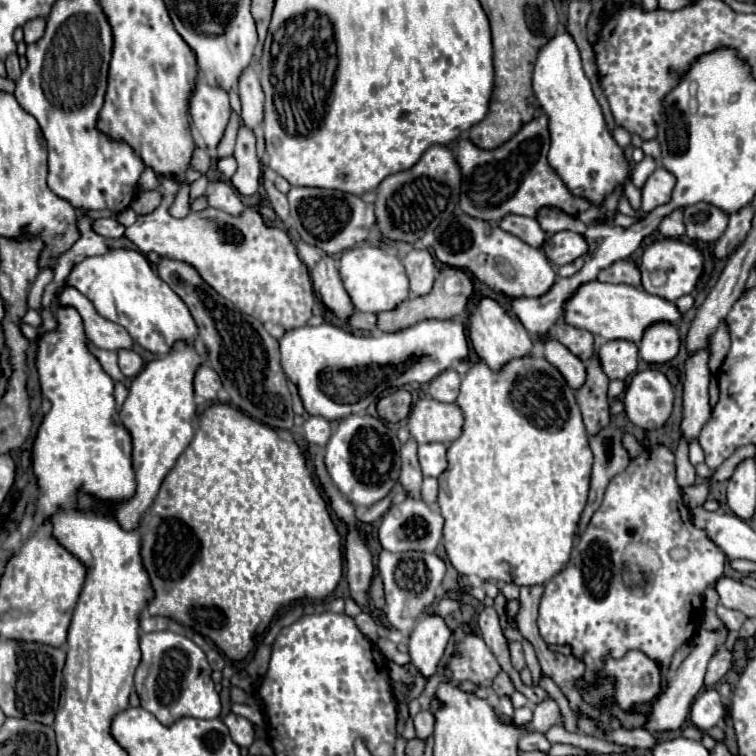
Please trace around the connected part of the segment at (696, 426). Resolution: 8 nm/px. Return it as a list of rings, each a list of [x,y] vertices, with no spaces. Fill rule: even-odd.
[[[704,349],[704,351],[698,351],[696,355],[690,355],[686,361],[684,411],[682,411],[680,433],[688,443],[692,443],[700,435],[700,429],[710,417],[708,381],[710,381],[708,349]]]

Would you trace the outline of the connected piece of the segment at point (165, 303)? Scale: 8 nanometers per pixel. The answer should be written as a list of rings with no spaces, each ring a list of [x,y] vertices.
[[[110,247],[104,255],[86,257],[72,267],[70,275],[58,289],[58,295],[60,291],[64,291],[64,287],[78,289],[94,303],[100,317],[122,325],[138,345],[156,355],[166,355],[172,343],[178,339],[184,339],[188,343],[194,343],[196,339],[198,329],[188,307],[152,271],[146,255],[142,255],[140,251]]]

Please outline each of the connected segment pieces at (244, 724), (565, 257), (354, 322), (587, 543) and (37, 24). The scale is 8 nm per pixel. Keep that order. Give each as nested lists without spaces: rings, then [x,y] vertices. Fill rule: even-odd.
[[[228,713],[224,717],[224,723],[228,725],[230,735],[232,735],[232,739],[234,739],[236,745],[250,747],[250,743],[254,741],[254,725],[246,717],[240,717],[236,713]]]
[[[560,231],[552,237],[548,237],[548,241],[544,245],[544,253],[554,265],[560,267],[566,263],[574,263],[578,257],[586,255],[588,243],[586,243],[584,235],[580,235],[580,233]]]
[[[354,313],[348,321],[352,329],[360,331],[376,331],[378,329],[378,315],[376,313]]]
[[[662,443],[646,445],[640,455],[632,457],[630,465],[610,481],[602,505],[592,515],[586,531],[578,537],[572,549],[570,563],[546,583],[538,611],[540,635],[548,645],[570,643],[574,647],[574,655],[586,663],[584,679],[588,681],[596,681],[594,673],[608,655],[622,657],[630,649],[640,649],[662,667],[668,667],[674,651],[682,643],[692,641],[700,627],[704,589],[722,577],[726,557],[706,537],[706,531],[692,525],[690,509],[682,499],[680,485],[676,483],[674,461],[674,453]],[[634,541],[652,547],[662,563],[654,575],[654,585],[642,589],[640,595],[622,581],[622,555],[626,545]]]
[[[42,17],[28,21],[24,25],[24,41],[28,45],[36,43],[36,39],[40,39],[40,35],[44,35],[44,27],[46,27],[46,19],[42,19]]]

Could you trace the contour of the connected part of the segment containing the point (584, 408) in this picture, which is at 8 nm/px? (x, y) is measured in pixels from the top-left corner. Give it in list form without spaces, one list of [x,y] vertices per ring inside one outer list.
[[[598,353],[592,355],[586,367],[586,381],[580,389],[576,389],[576,401],[584,417],[584,425],[588,435],[600,431],[600,427],[610,423],[610,399],[608,399],[608,375],[600,367]]]

